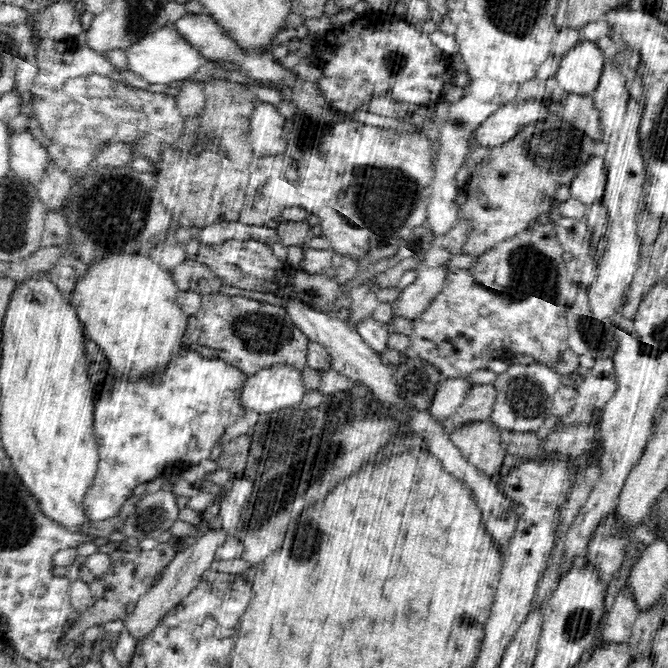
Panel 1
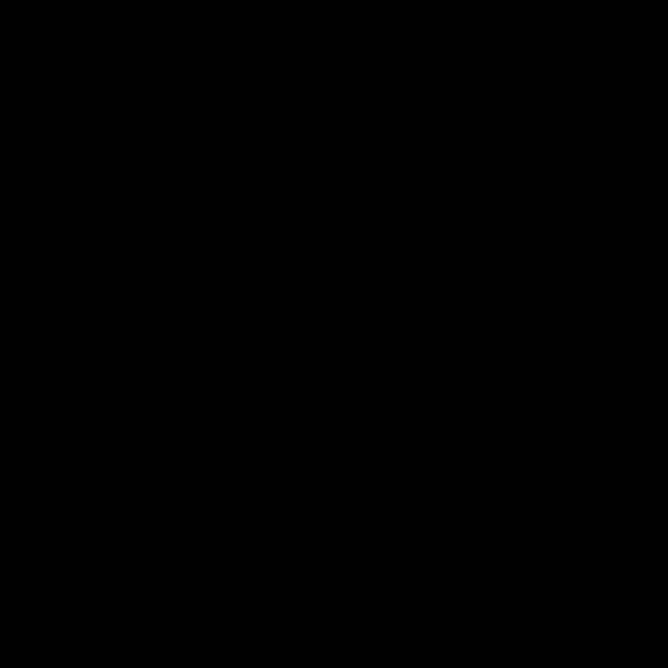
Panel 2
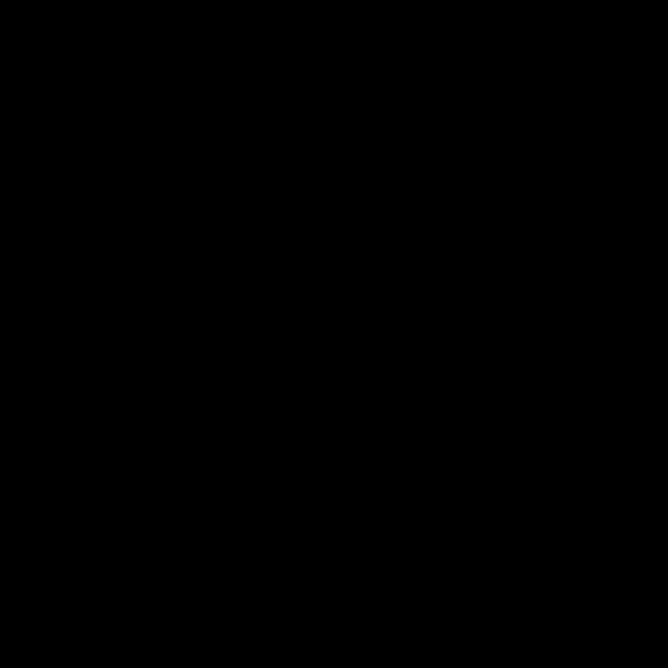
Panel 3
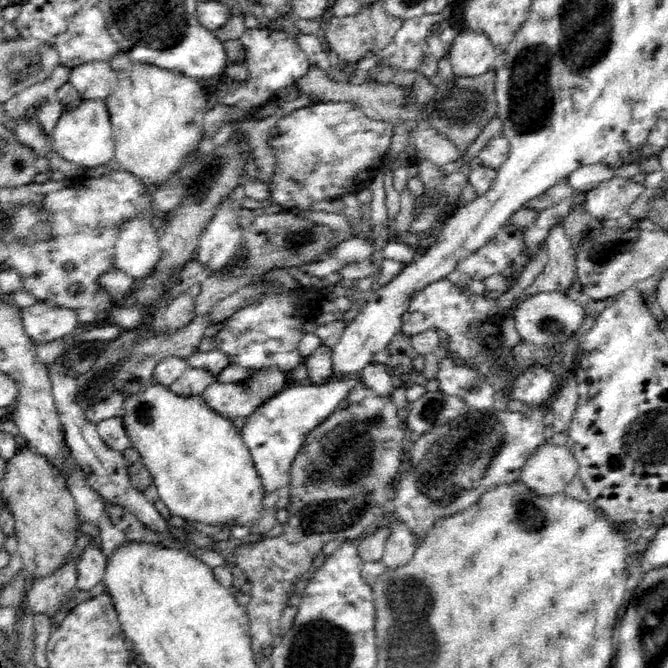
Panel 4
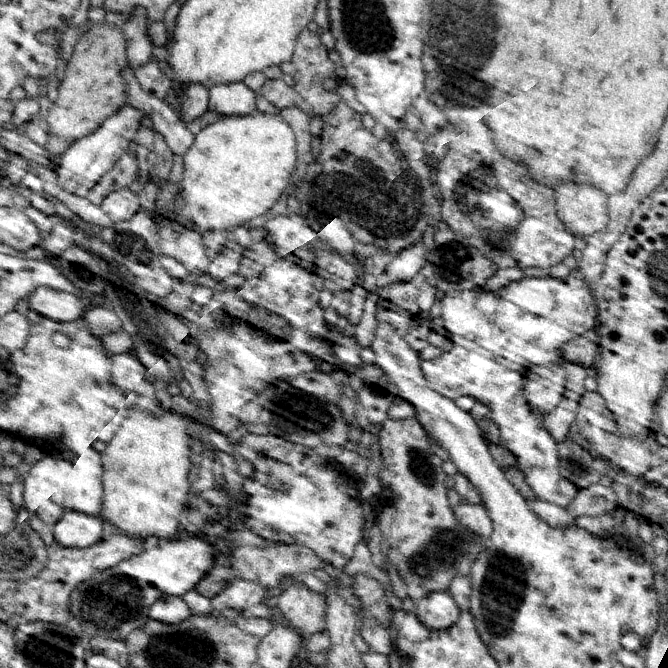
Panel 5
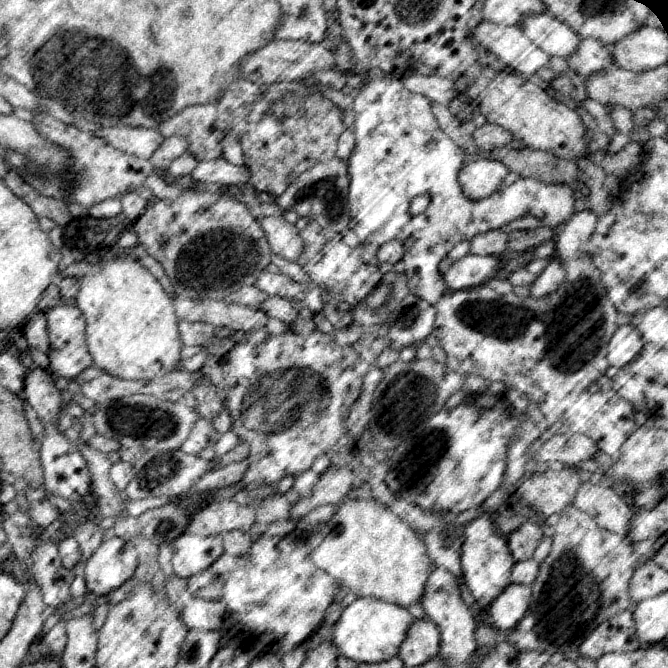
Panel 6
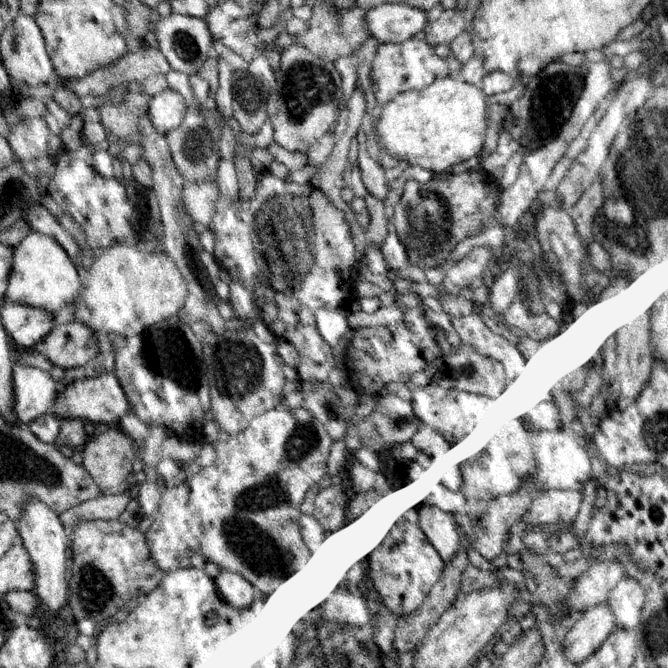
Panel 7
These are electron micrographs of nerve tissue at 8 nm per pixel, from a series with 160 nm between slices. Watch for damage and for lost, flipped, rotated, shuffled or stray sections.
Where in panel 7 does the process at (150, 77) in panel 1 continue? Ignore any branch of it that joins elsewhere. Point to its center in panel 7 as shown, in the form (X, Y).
(43, 273)

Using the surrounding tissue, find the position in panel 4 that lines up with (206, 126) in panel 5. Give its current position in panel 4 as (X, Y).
(180, 527)

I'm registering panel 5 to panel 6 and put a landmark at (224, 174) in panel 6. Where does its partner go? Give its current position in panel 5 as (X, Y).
(448, 162)

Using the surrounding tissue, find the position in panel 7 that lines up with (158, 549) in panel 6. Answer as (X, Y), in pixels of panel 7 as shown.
(170, 82)

